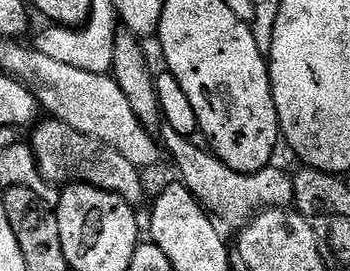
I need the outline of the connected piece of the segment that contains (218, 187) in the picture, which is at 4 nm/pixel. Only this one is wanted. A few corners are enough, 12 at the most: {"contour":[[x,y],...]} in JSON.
{"contour":[[168,133],[184,185],[237,226],[286,209],[296,183],[278,165],[241,174],[190,137]]}

